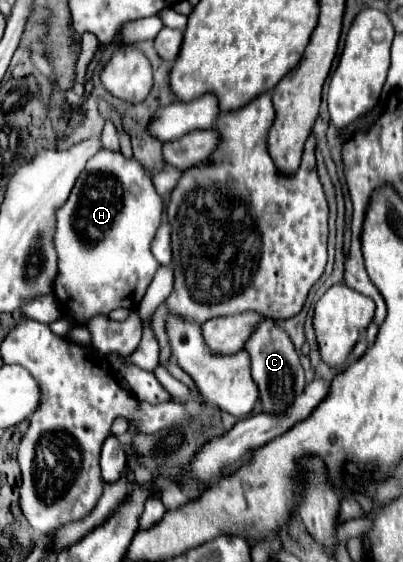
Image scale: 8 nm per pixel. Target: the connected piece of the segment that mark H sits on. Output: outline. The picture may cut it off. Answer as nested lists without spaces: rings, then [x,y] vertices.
[[[117,150],[97,152],[77,178],[69,200],[61,206],[61,210],[57,210],[55,248],[59,254],[59,274],[55,280],[55,296],[61,308],[73,312],[81,324],[87,324],[89,316],[95,316],[97,312],[109,314],[115,308],[137,310],[147,286],[161,268],[151,252],[151,242],[161,224],[161,214],[163,200],[137,158],[125,158]]]

